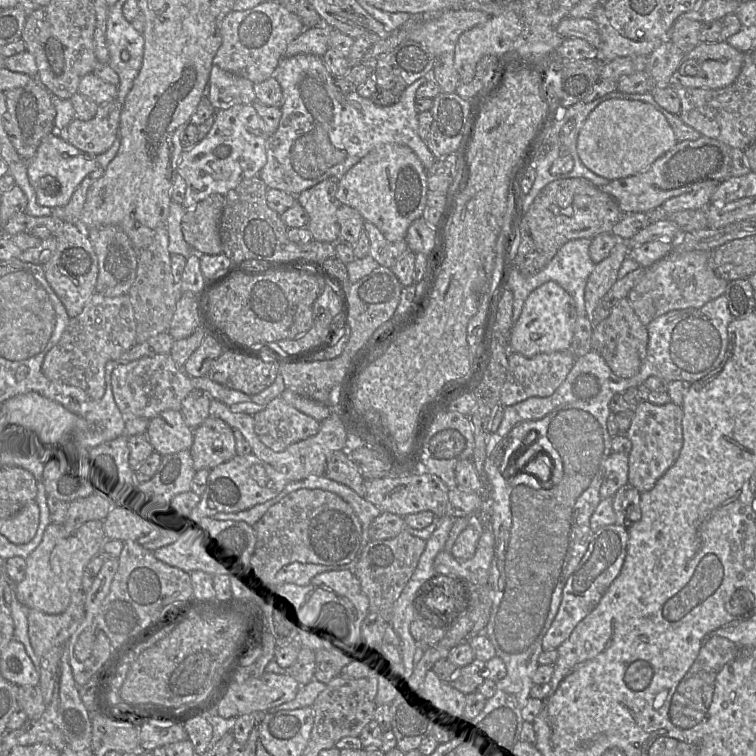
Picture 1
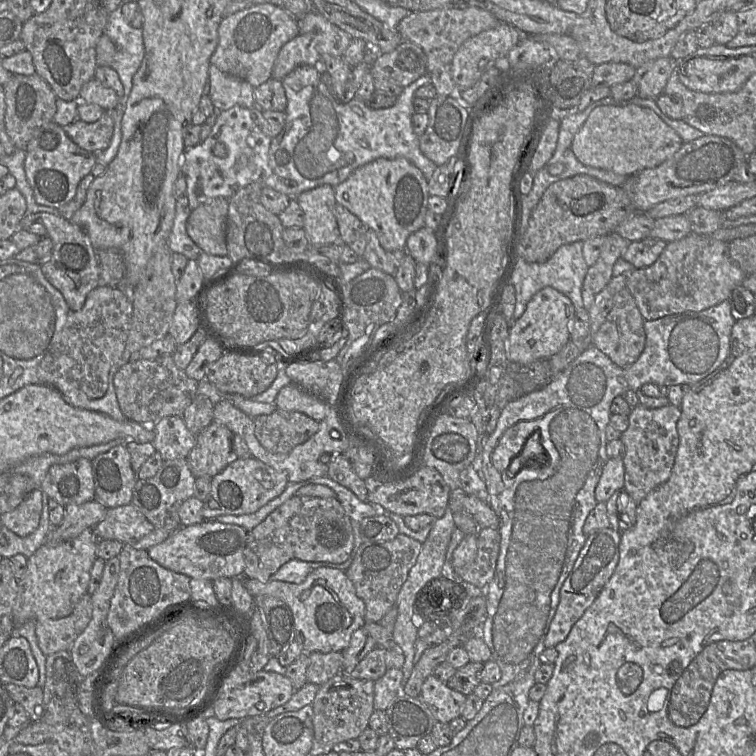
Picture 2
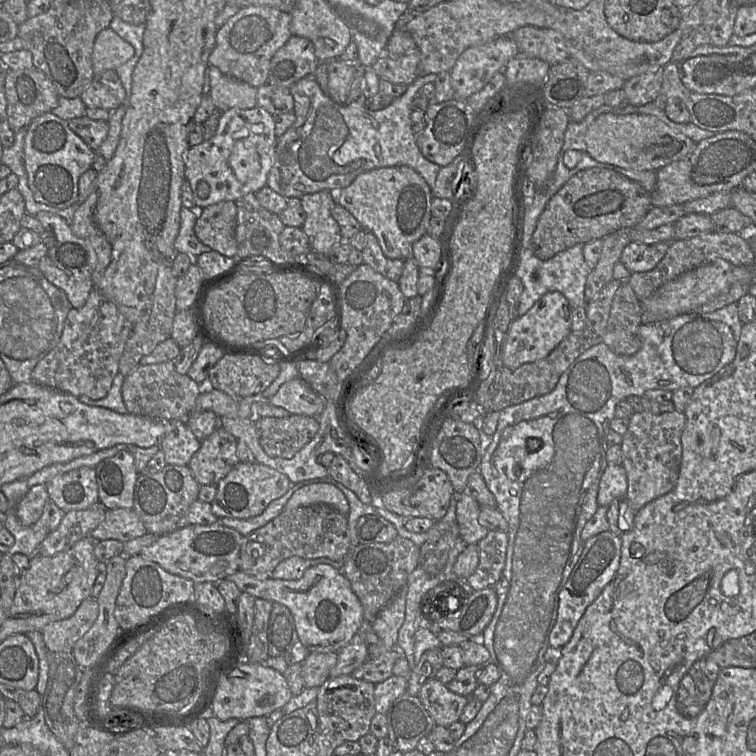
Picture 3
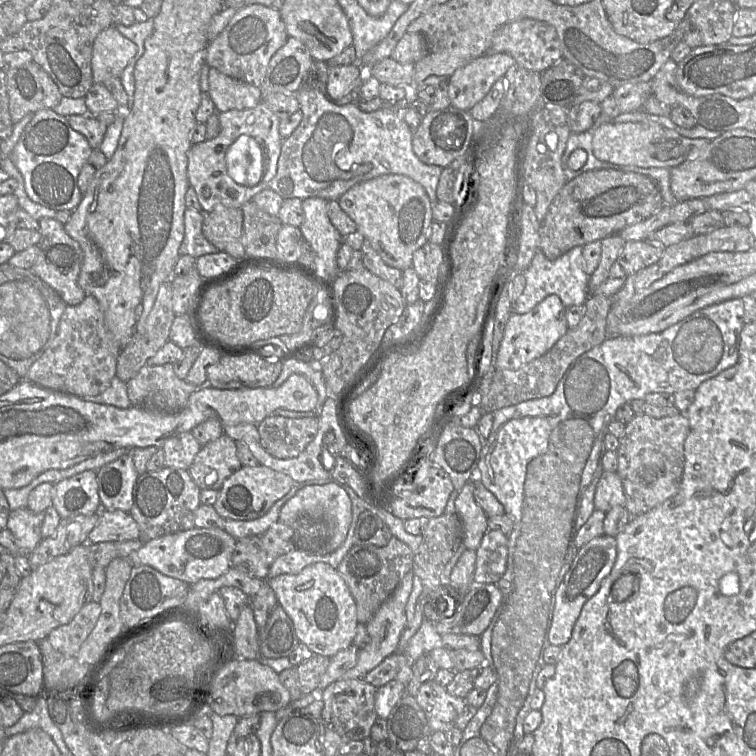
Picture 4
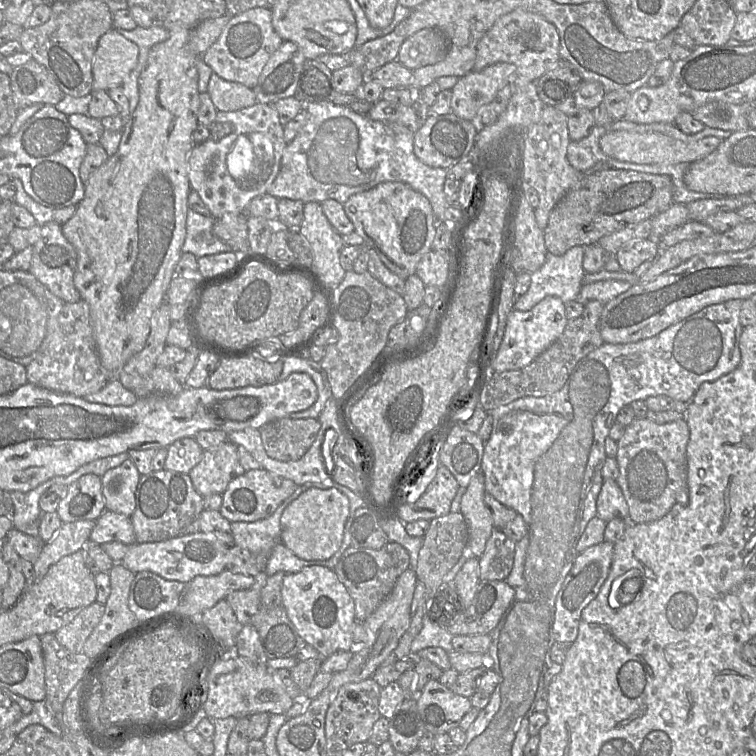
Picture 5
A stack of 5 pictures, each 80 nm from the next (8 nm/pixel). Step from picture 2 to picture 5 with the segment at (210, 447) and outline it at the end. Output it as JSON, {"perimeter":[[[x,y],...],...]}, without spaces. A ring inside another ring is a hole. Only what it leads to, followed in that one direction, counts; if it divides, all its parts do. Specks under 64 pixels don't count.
{"perimeter":[[[225,441],[216,447],[203,450],[203,456],[201,461],[196,466],[194,466],[188,473],[194,488],[201,496],[205,497],[212,494],[222,495],[224,491],[227,489],[228,484],[234,478],[242,475],[245,472],[245,470],[243,469],[242,465],[239,462],[238,453],[237,453],[238,446],[241,445],[235,445],[229,441]]]}

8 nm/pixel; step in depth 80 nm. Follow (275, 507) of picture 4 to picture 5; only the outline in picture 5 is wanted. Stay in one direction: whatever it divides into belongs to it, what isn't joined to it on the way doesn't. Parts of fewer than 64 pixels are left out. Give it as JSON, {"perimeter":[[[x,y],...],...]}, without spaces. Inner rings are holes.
{"perimeter":[[[292,495],[265,519],[255,522],[231,522],[234,544],[253,554],[258,563],[261,563],[261,571],[265,571],[266,563],[274,546],[281,542],[280,518],[287,504],[291,502]]]}

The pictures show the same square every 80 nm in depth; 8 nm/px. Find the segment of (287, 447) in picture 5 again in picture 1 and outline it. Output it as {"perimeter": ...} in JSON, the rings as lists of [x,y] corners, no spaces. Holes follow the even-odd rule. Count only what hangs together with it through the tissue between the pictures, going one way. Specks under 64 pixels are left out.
{"perimeter":[[[281,396],[253,415],[253,420],[259,440],[274,452],[282,452],[320,430],[319,421],[287,404]]]}

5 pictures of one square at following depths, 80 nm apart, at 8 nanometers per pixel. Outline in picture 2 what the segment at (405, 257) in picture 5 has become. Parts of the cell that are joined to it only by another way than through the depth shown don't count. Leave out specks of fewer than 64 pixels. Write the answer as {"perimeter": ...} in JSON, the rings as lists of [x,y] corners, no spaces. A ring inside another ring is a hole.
{"perimeter":[[[377,158],[355,169],[345,181],[335,187],[336,202],[356,215],[366,228],[374,230],[381,246],[387,251],[406,249],[408,237],[425,226],[428,198],[428,180],[405,158]]]}

